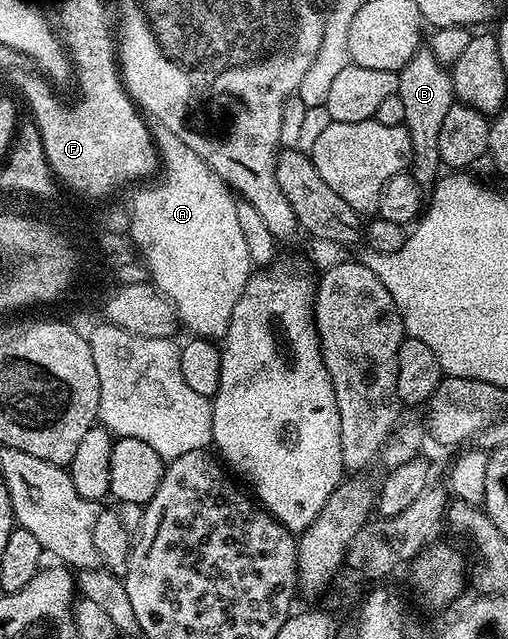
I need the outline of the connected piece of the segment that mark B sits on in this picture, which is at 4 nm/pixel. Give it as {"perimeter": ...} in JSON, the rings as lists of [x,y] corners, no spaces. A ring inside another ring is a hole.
{"perimeter":[[[427,48],[416,52],[400,73],[399,90],[397,95],[405,108],[404,126],[410,134],[412,163],[410,171],[421,189],[429,191],[439,179],[442,165],[438,154],[439,128],[442,127],[443,119],[455,103],[452,75],[445,65],[437,62],[431,51]]]}

